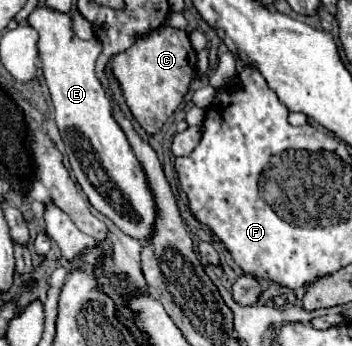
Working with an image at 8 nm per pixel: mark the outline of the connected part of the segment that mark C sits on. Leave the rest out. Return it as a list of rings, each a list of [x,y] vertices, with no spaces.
[[[159,27],[155,31],[151,31],[149,35],[141,37],[133,47],[129,47],[123,53],[117,53],[113,57],[113,73],[117,77],[117,81],[121,83],[123,95],[127,99],[127,105],[131,109],[131,113],[135,115],[135,119],[141,123],[141,127],[151,135],[157,133],[163,123],[173,115],[173,111],[183,103],[185,93],[191,87],[193,75],[197,69],[197,53],[187,37],[185,31],[181,29],[173,29],[173,27]]]

